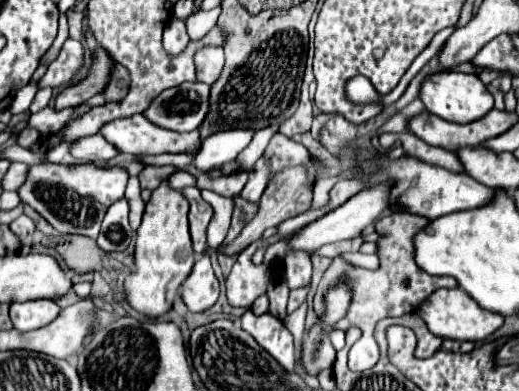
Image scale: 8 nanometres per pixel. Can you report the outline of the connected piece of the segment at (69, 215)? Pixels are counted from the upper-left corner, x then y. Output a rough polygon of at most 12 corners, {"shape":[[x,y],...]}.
{"shape":[[31,165],[17,189],[59,233],[97,239],[129,173]]}

